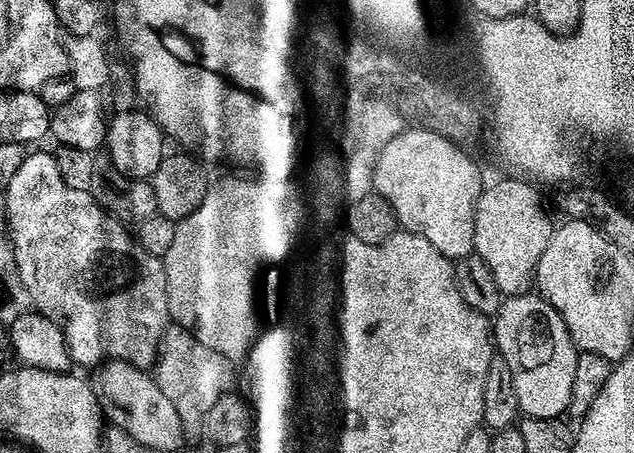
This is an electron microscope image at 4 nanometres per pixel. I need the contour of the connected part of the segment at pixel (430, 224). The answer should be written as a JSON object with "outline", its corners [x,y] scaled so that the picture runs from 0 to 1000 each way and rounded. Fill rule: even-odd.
{"outline":[[[658,283],[626,296],[614,336],[601,347],[601,371],[593,371],[595,406],[601,406],[596,426],[617,446],[637,510],[674,525],[700,565],[732,570],[746,556],[749,534],[749,464],[762,422],[759,380],[726,316],[691,291]]]}

